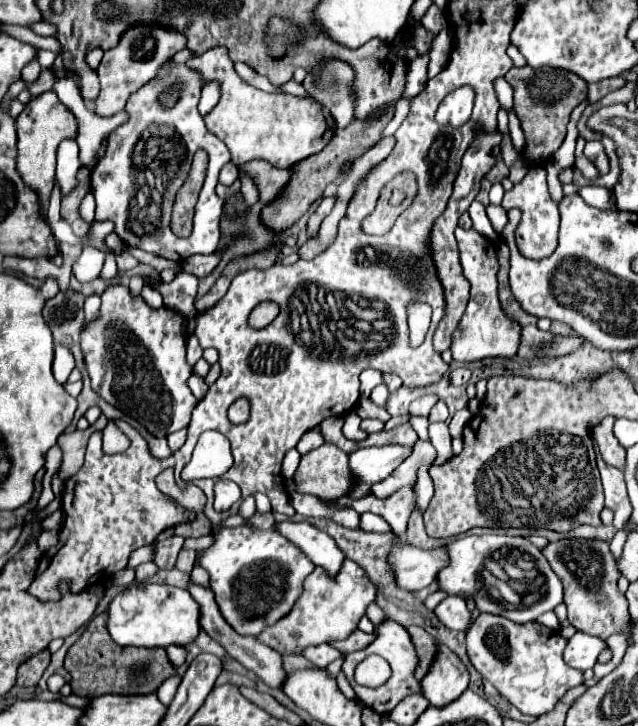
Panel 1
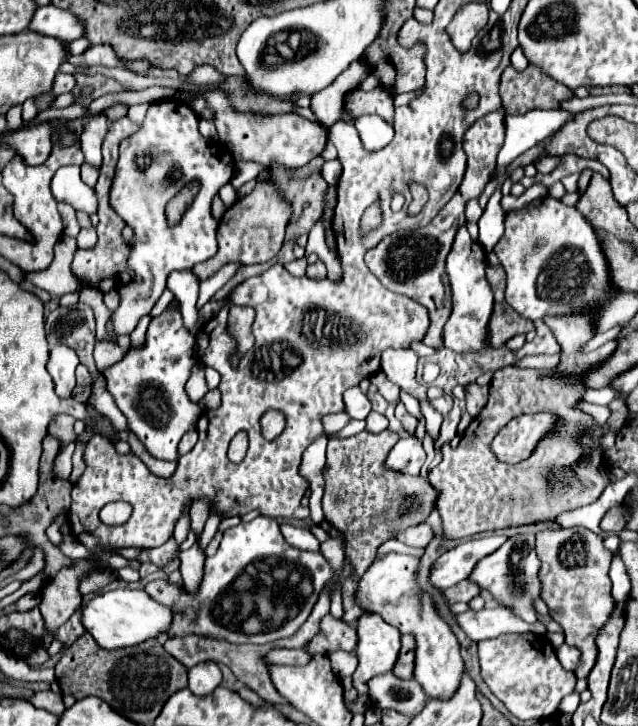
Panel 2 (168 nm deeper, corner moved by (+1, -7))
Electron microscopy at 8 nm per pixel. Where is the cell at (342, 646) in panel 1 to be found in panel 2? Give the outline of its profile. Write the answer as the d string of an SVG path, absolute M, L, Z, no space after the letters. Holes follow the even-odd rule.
M325 615L321 619L321 631L309 641L307 649L319 655L331 655L335 651L353 653L357 647L357 631L345 621Z

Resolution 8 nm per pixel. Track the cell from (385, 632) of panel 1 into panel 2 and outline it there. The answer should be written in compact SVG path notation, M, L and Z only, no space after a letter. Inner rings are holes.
M365 613L357 623L357 635L359 665L353 673L353 687L359 695L369 697L367 681L375 675L393 671L401 649L401 633L397 627L387 625L377 613Z

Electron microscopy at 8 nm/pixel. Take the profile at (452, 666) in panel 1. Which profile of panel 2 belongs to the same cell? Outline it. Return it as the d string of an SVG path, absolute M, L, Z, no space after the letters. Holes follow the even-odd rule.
M389 553L385 555L381 561L375 561L365 575L359 579L357 591L355 591L355 603L359 603L363 607L363 611L369 613L379 613L387 623L395 625L401 633L411 633L415 635L417 641L417 659L415 659L415 679L419 681L419 685L423 687L425 695L431 699L451 699L457 691L457 687L461 685L461 675L463 675L463 659L459 653L459 643L457 637L451 633L449 625L437 617L437 611L431 603L431 599L427 595L423 595L415 583L415 571L417 571L419 559L411 557L411 555L397 555L397 553Z

